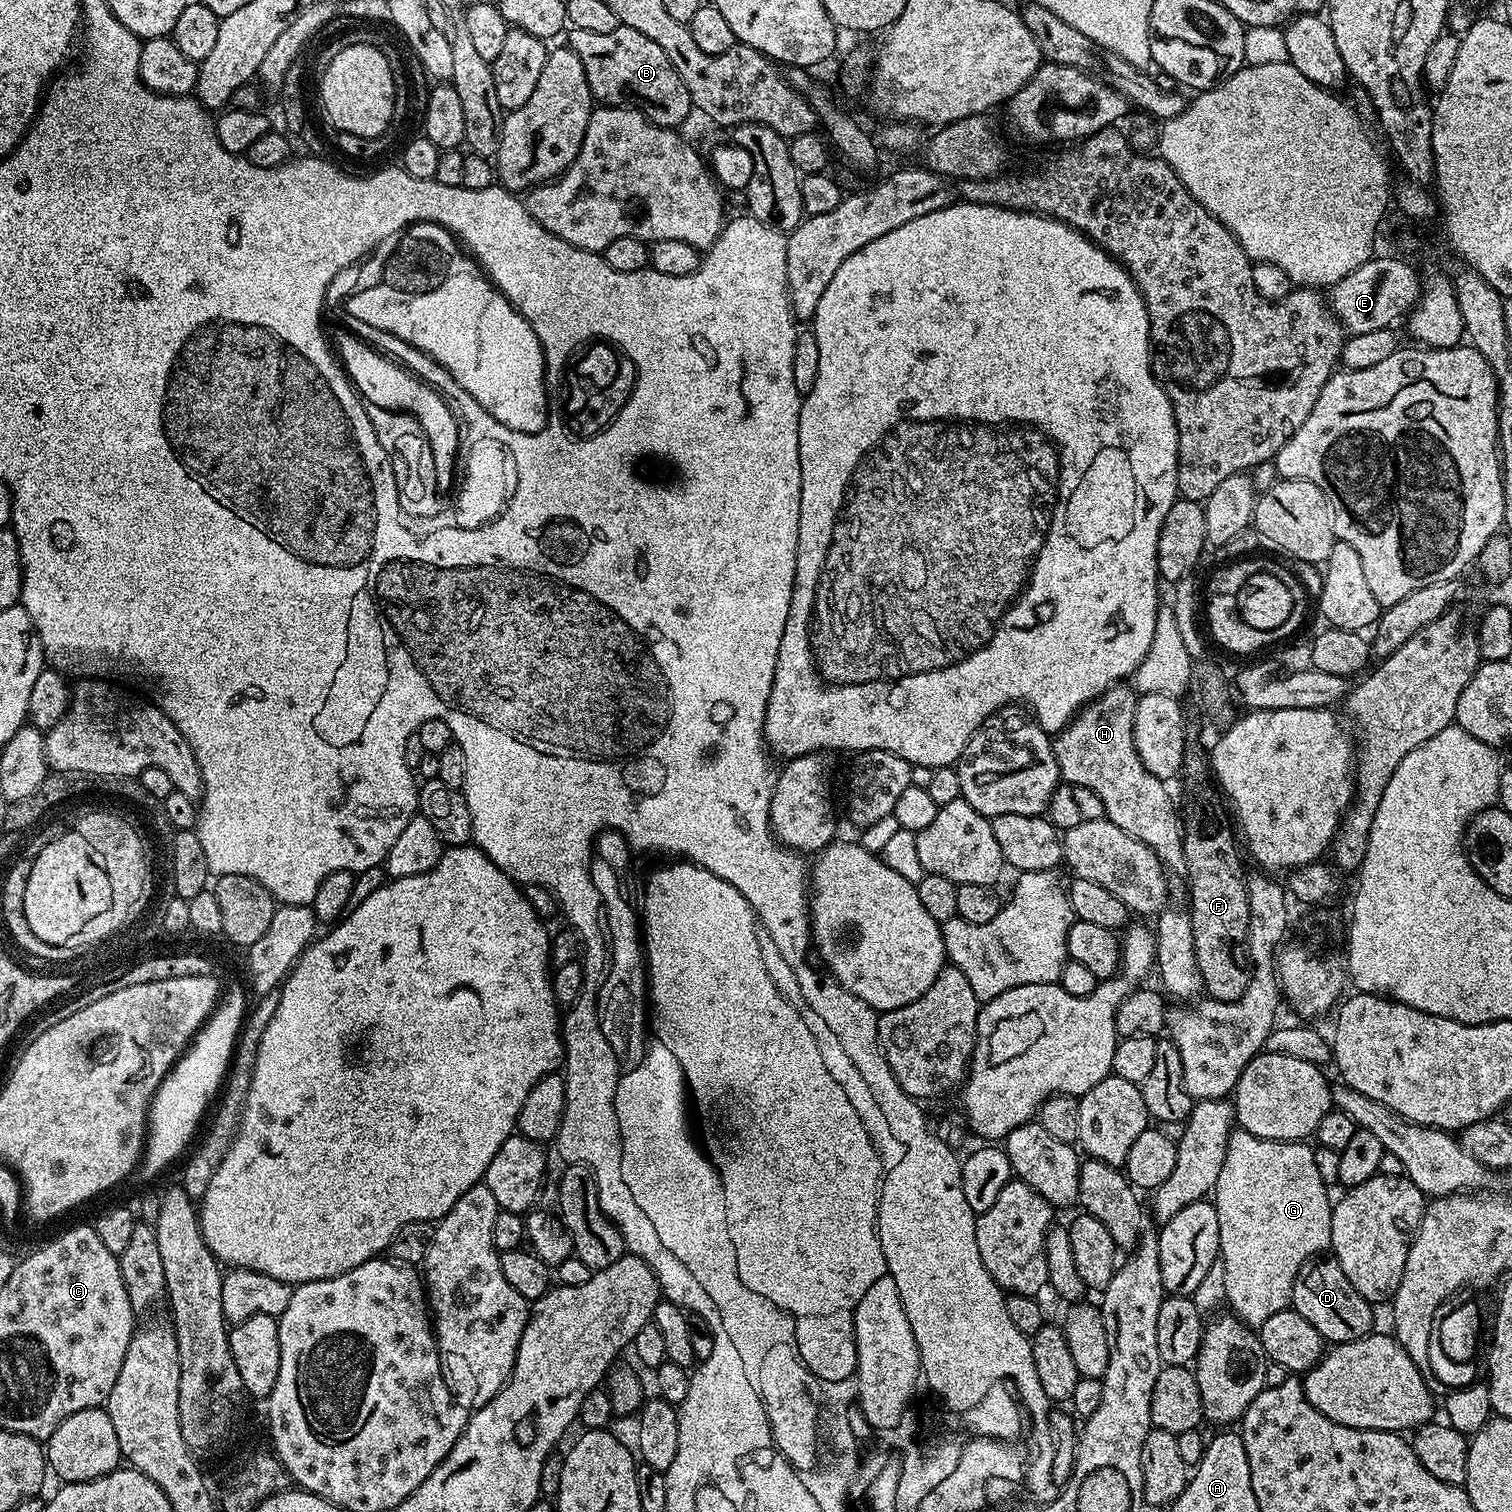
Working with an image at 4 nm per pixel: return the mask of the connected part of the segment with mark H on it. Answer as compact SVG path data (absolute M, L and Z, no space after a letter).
M1121 682L1107 688L1096 700L1085 704L1062 731L1055 733L1052 740L1054 758L1063 783L1077 784L1098 794L1106 819L1114 822L1118 830L1130 834L1130 838L1146 842L1173 877L1183 877L1186 854L1182 816L1172 805L1169 785L1154 778L1154 774L1142 766L1142 758L1138 758L1134 746L1134 712L1138 696L1128 686Z

